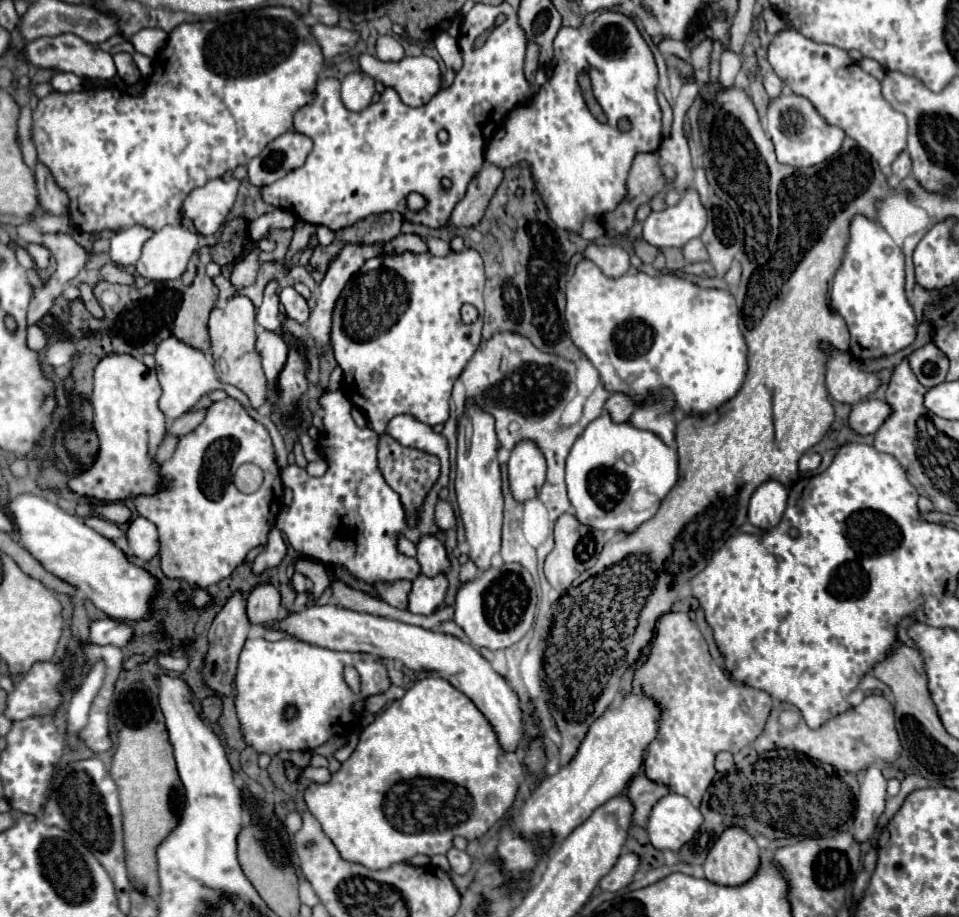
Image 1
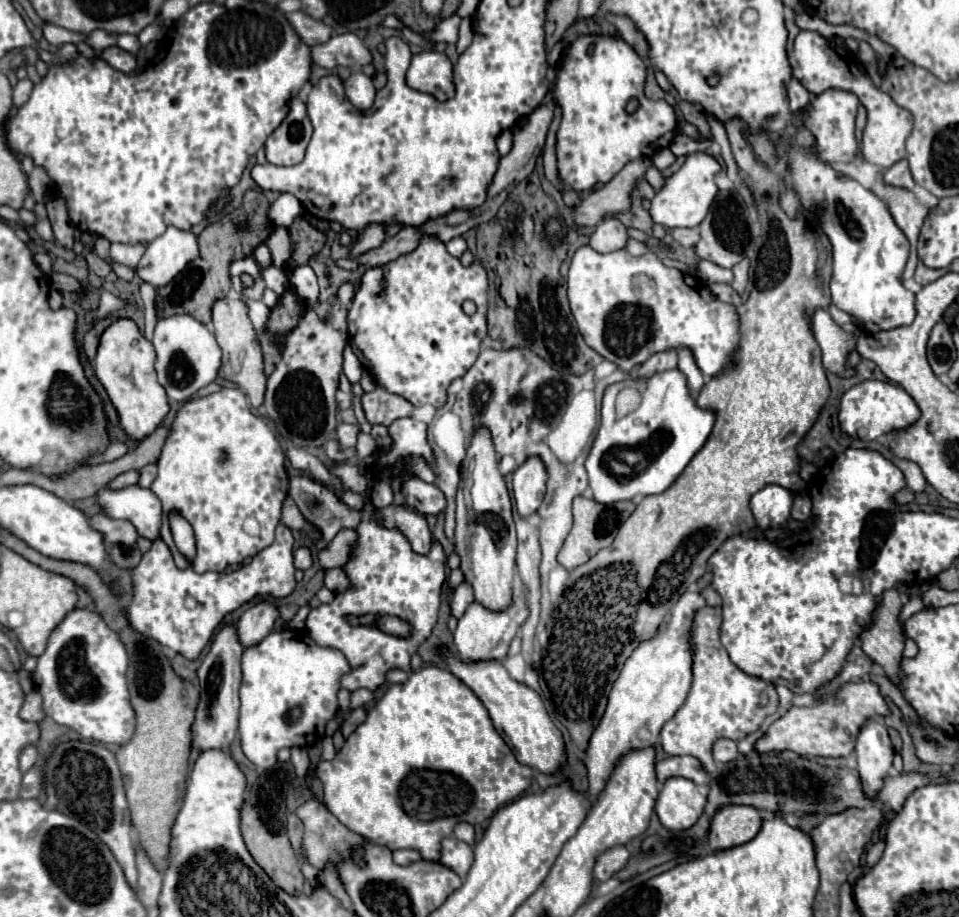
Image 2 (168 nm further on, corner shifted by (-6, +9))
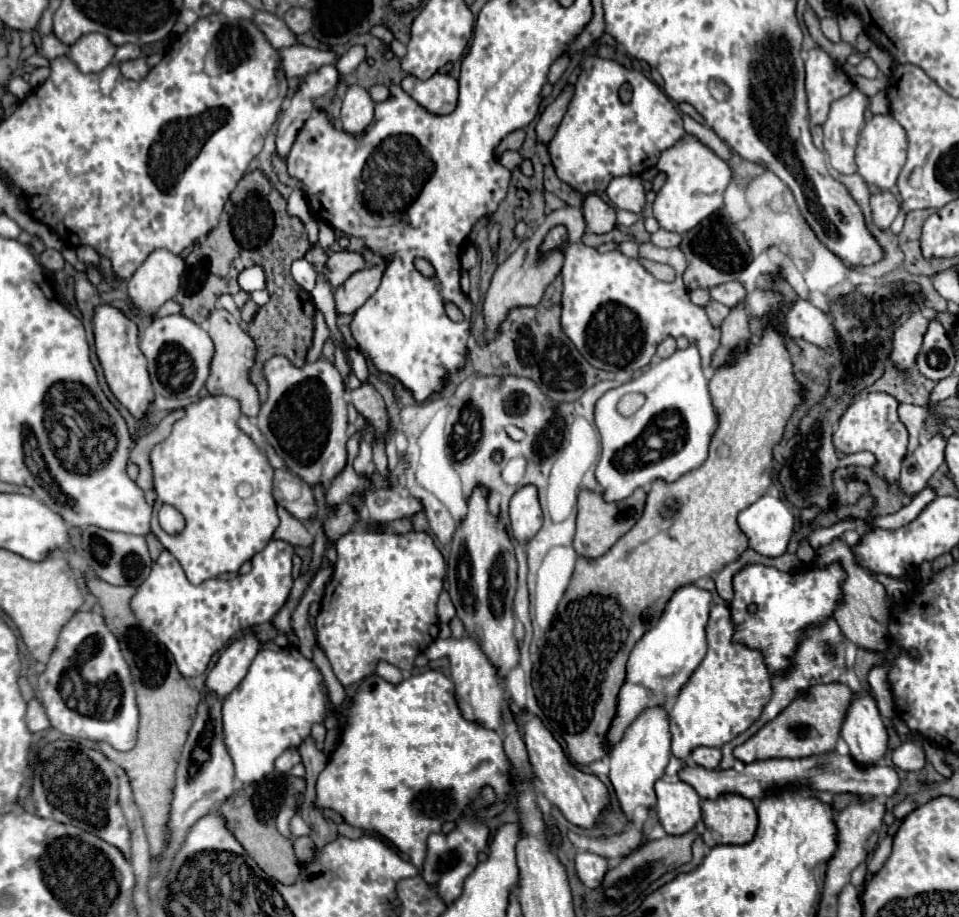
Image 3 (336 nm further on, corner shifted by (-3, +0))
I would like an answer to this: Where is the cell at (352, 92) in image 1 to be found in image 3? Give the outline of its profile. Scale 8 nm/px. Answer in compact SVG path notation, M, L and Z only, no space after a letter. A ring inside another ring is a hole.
M351 85L343 97L343 107L339 117L341 129L351 135L363 133L365 127L373 121L373 107L375 103L363 87Z

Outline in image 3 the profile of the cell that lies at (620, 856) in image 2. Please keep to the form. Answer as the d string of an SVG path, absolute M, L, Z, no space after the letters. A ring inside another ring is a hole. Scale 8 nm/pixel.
M577 853L575 855L575 869L577 875L581 879L581 883L587 889L595 889L599 887L599 883L603 881L603 875L607 873L607 859L595 853Z

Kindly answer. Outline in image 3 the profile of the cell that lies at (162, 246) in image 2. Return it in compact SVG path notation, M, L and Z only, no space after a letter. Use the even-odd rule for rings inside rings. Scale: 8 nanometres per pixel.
M163 249L153 251L127 283L135 307L147 317L155 315L165 301L177 295L183 269L185 263L179 255Z

